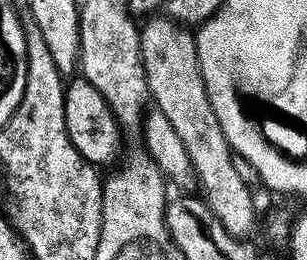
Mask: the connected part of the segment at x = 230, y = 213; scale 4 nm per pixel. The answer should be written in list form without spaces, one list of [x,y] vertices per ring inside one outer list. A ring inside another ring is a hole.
[[[158,17],[147,18],[140,27],[140,53],[153,106],[158,107],[161,113],[168,117],[169,124],[176,129],[176,134],[180,137],[181,144],[184,145],[191,161],[197,179],[197,190],[202,190],[201,198],[210,212],[218,218],[218,223],[224,225],[224,229],[228,229],[231,233],[250,231],[254,227],[254,199],[250,196],[249,185],[242,180],[243,172],[236,165],[232,165],[234,152],[230,150],[230,142],[224,137],[224,129],[220,129],[220,121],[216,121],[216,113],[208,101],[208,93],[200,73],[198,50],[194,44],[195,36],[191,32],[189,35],[186,32],[189,30],[183,24],[176,23],[169,17],[154,18]]]

